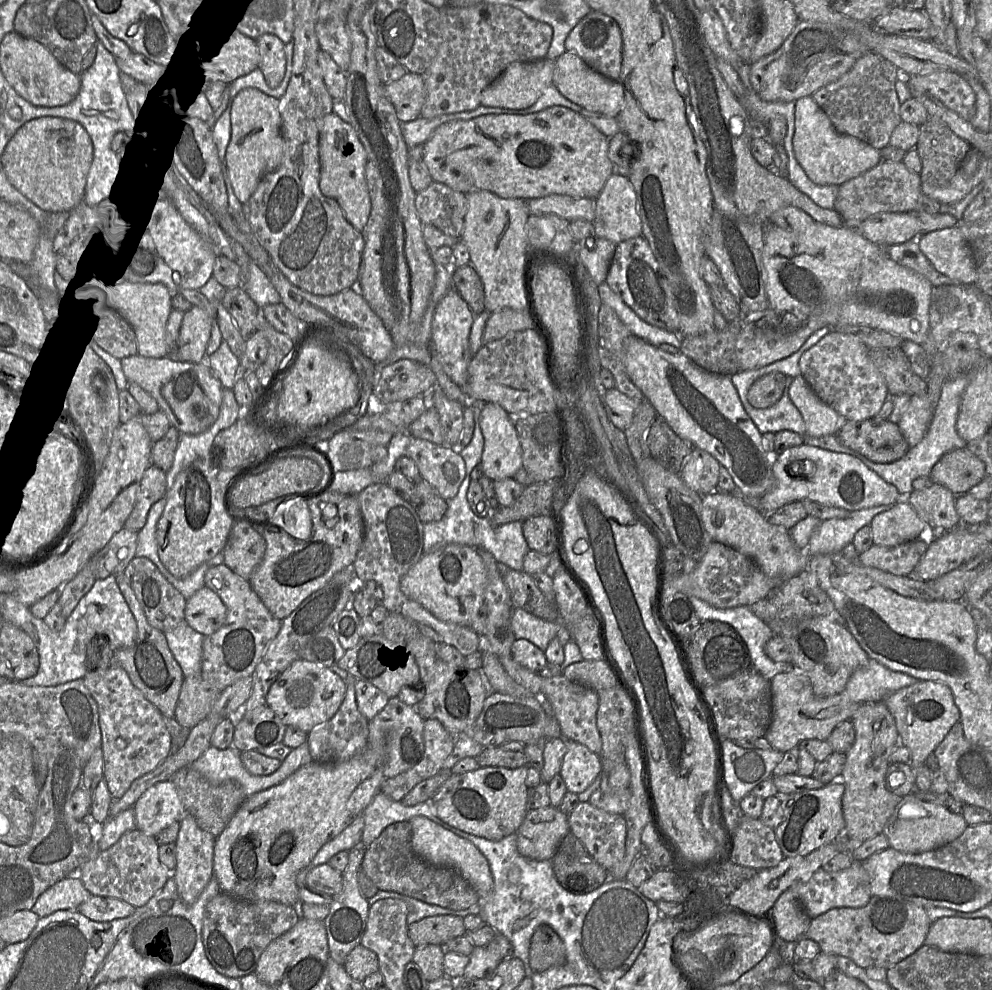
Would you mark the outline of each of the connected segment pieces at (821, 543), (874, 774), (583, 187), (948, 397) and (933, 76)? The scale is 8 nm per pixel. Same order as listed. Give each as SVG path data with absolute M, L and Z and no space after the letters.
M879 505L853 511L846 518L822 520L813 532L808 543L808 554L841 553L842 549L852 543L858 530L869 526L873 517L888 510L893 505Z
M883 701L860 705L851 719L855 729L855 741L846 753L841 781L845 786L842 796L842 812L845 829L835 841L842 842L842 850L851 852L864 841L881 834L901 797L885 788L885 777L890 764L889 757L899 744L895 719Z
M552 106L524 116L487 114L444 123L425 142L422 161L433 181L464 194L487 190L505 199L530 200L552 194L596 199L614 173L608 149L609 137L580 113L563 106Z
M959 375L944 381L939 399L935 405L934 415L930 423L929 429L924 438L919 441L914 447L900 459L891 463L876 463L856 451L843 445L835 435L826 435L821 437L814 437L809 435L804 436L804 443L838 453L845 453L860 459L871 470L878 474L886 482L893 484L899 494L900 500L906 500L907 496L914 490L912 482L914 479L921 476L929 476L935 463L947 452L966 447L967 442L963 440L956 430L956 422L960 408L960 401L969 383L969 377L966 375Z
M953 71L907 75L908 86L940 101L945 107L971 121L976 113L975 92L968 81Z

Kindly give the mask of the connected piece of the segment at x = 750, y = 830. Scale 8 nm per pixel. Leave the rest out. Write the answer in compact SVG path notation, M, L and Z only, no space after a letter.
M742 816L741 822L734 833L734 846L729 861L734 864L762 870L777 866L784 859L783 853L776 841L774 829L765 826L760 819Z

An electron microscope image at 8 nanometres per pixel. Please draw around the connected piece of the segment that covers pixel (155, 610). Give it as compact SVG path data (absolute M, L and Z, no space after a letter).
M134 557L123 573L152 627L165 634L185 619L187 599L161 574L151 560Z

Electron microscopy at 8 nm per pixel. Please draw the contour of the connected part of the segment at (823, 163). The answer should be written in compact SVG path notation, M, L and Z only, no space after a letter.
M812 96L799 98L795 102L794 153L812 182L840 186L882 162L880 150L856 137L837 132Z

